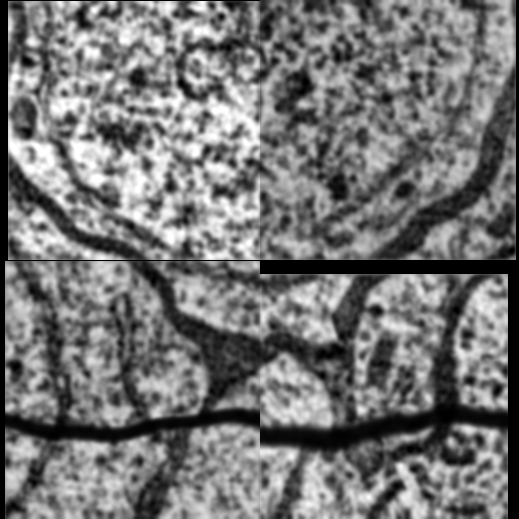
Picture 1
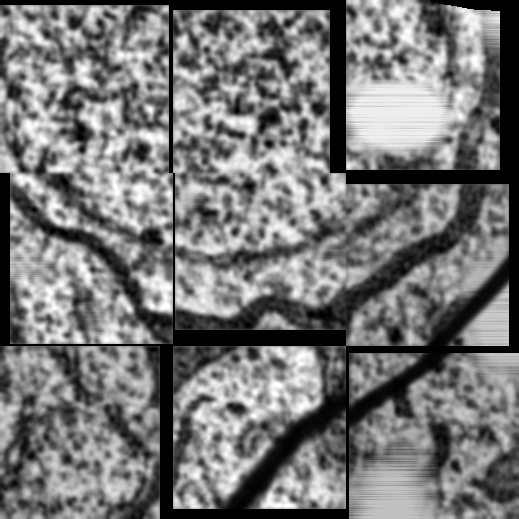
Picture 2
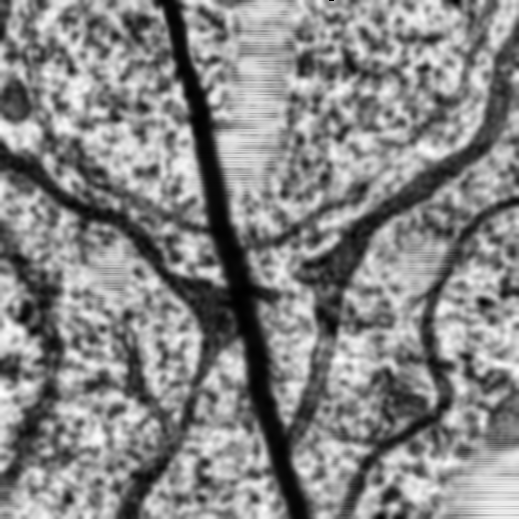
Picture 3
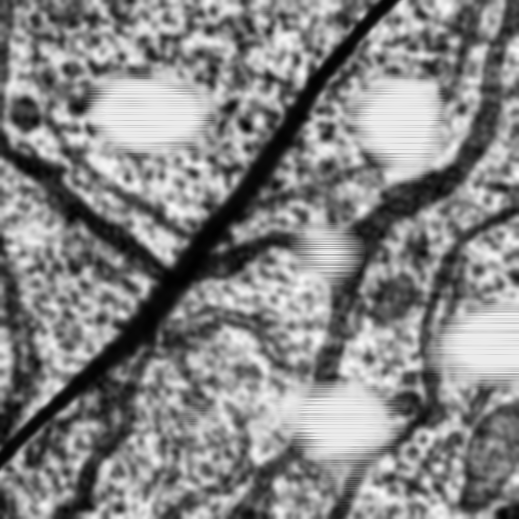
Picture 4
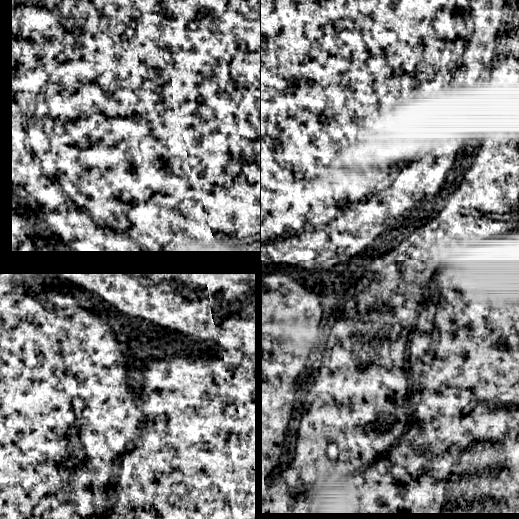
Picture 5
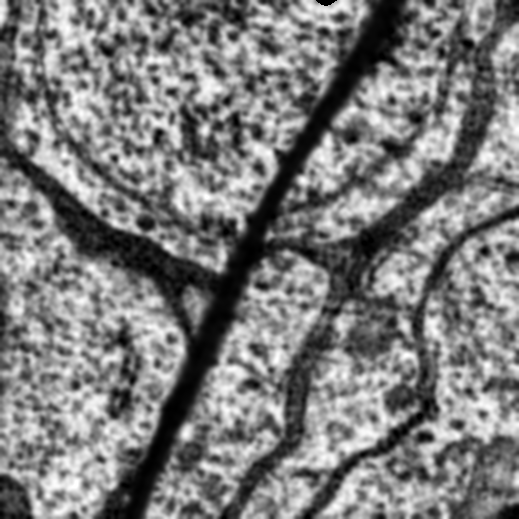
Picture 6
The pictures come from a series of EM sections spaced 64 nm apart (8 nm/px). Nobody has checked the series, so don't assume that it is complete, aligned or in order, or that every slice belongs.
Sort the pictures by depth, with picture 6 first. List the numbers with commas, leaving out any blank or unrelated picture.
6, 5, 4, 3, 2, 1

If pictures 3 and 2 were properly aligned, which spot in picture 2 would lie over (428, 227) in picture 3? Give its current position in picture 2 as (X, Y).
(408, 309)

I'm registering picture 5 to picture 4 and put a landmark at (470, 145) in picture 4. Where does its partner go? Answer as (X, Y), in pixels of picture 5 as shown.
(452, 172)

